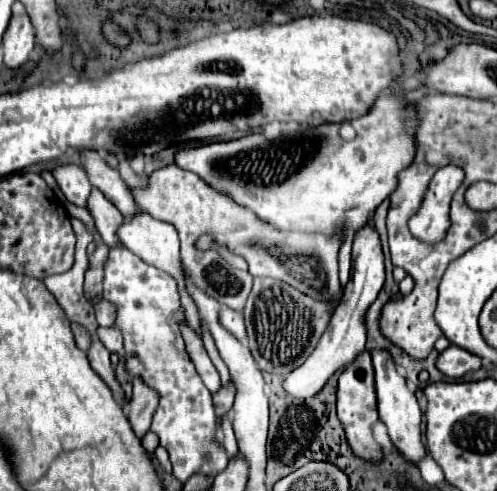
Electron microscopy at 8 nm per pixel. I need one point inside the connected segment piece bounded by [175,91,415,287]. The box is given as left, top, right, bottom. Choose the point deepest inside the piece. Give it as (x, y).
(340, 183)

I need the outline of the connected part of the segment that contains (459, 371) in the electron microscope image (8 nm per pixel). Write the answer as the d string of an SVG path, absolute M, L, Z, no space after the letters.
M449 345L443 353L439 353L437 369L447 377L463 377L469 371L477 371L481 367L481 357L457 347Z

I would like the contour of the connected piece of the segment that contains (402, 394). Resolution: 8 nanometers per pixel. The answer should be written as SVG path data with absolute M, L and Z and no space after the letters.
M373 349L373 367L375 367L375 389L377 389L377 403L379 403L379 417L389 429L389 437L393 445L413 463L417 463L425 455L425 447L421 443L421 409L417 405L415 395L407 389L405 377L397 373L395 361L387 349Z

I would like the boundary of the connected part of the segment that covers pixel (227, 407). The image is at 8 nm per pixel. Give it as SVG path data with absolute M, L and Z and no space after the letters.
M229 385L229 387L221 387L221 391L219 391L217 395L213 395L215 411L217 411L217 415L219 415L219 417L223 417L223 413L229 413L229 411L231 411L233 397L235 397L233 385Z

